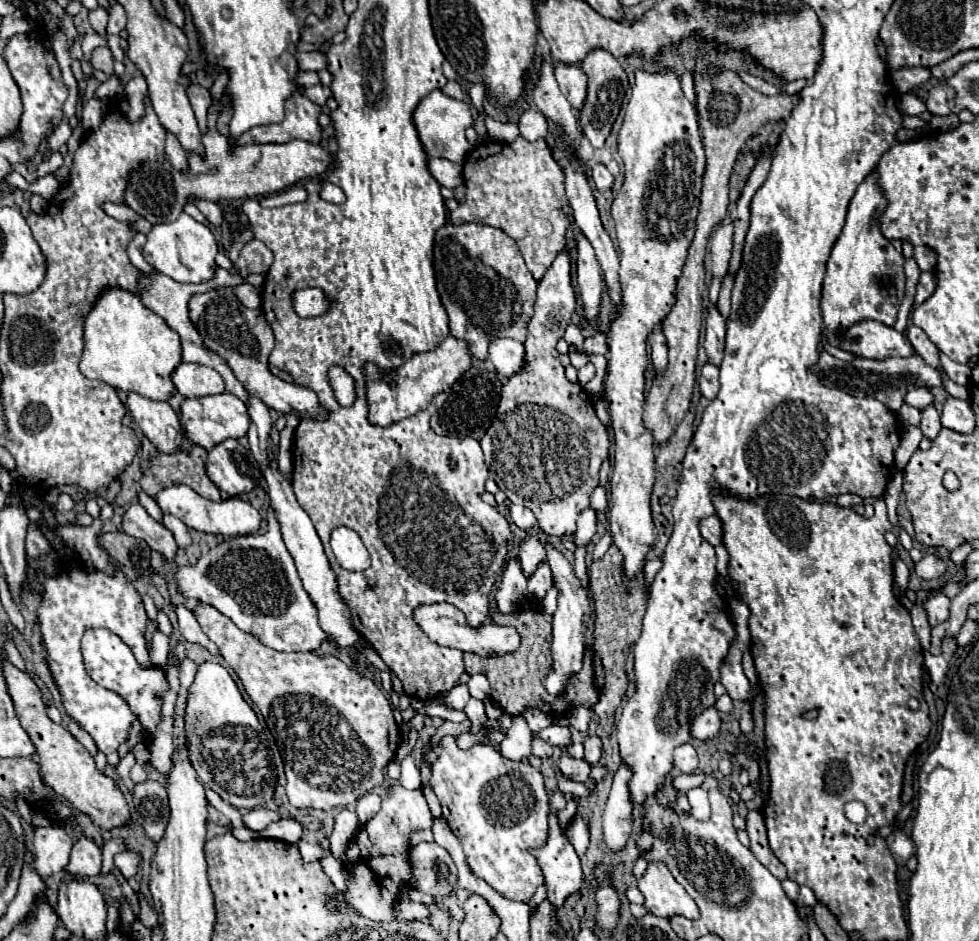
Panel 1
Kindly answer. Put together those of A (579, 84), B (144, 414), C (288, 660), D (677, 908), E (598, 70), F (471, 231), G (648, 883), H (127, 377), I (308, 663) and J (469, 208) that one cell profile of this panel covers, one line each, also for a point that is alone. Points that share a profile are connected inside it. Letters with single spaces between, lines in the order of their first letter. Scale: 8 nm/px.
A
B
C I
D G
E
F
H
J

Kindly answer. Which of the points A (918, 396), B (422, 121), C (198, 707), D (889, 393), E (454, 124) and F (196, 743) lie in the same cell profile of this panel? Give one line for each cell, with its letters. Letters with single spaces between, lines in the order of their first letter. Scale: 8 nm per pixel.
A
B E
C F
D

